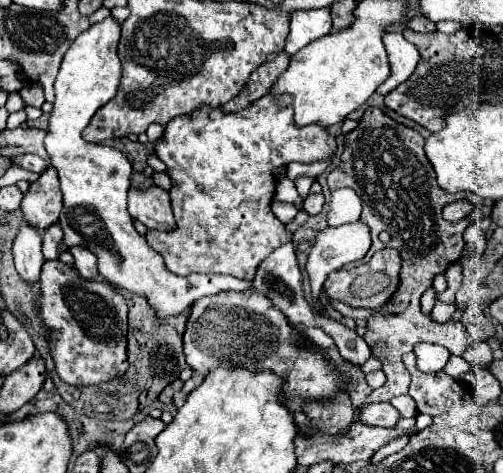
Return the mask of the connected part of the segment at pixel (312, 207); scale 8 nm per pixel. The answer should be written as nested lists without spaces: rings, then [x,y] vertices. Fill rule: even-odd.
[[[309,194],[309,196],[307,196],[307,200],[303,202],[303,208],[313,216],[313,214],[319,214],[319,212],[321,212],[323,204],[325,204],[323,194]]]

